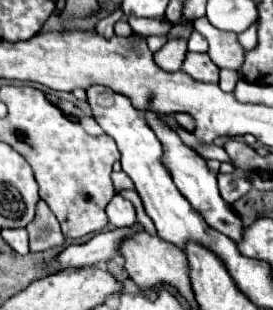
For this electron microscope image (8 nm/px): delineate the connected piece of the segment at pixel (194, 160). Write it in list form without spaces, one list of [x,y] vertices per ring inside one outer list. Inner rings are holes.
[[[146,110],[146,120],[148,120],[148,126],[154,130],[154,134],[158,136],[158,140],[162,142],[164,146],[164,154],[162,154],[162,164],[166,166],[166,170],[170,172],[176,188],[184,194],[184,198],[192,204],[192,208],[196,208],[202,218],[206,220],[208,226],[212,226],[214,230],[226,234],[228,238],[232,238],[234,242],[240,240],[242,236],[242,222],[240,218],[236,216],[236,212],[230,208],[230,204],[226,204],[222,198],[220,198],[220,192],[218,192],[218,184],[216,184],[216,172],[212,172],[206,164],[206,160],[202,156],[198,156],[192,148],[188,148],[180,136],[172,130],[172,126],[162,120],[156,112],[152,110]]]

